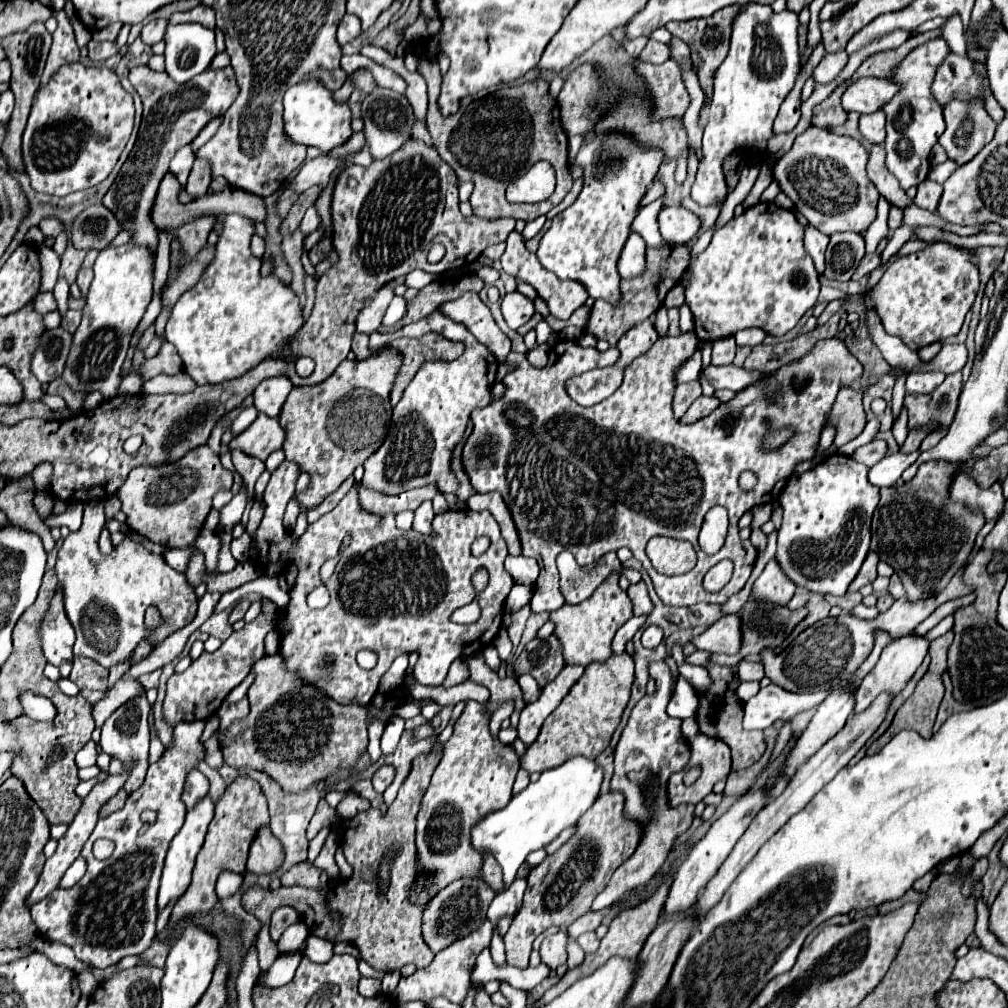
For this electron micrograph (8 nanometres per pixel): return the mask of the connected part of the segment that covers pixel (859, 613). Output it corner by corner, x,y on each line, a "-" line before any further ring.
861,603
854,607
850,613
861,619
874,619
879,615
880,612
876,607
866,607

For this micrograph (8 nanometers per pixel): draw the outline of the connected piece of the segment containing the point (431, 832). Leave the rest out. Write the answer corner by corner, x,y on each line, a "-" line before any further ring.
467,700
463,714
453,726
451,738
445,742
443,756
439,766
435,768
435,774
431,778
431,786
427,788
419,814
417,814
417,834
415,834
415,846
417,846
417,882
415,892
409,896
411,904
423,906
435,892
443,890
447,884
459,878
479,878
483,868
483,858
471,848
469,832
471,826
487,812
495,808
503,808
509,804
513,796
513,782
515,774
519,770
519,756
513,748
501,744
497,738
491,738
489,734
489,716
483,712
485,706
481,706
475,700

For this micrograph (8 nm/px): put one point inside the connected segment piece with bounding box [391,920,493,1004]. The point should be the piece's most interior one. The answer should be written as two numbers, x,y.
448,975

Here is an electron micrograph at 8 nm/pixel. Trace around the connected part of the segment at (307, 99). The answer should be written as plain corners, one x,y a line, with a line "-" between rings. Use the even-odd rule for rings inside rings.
317,80
299,82
289,88
289,92
283,98
285,106
285,132
299,144
307,146
319,146
321,150
331,150
339,144
343,144
351,136
351,112
349,106
337,104
331,98
331,92
323,88

